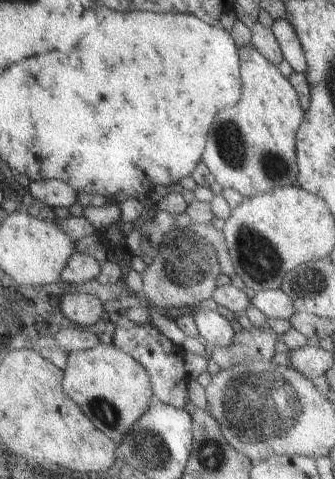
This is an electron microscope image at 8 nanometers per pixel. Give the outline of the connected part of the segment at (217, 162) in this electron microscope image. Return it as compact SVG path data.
M250 44L237 48L237 59L241 84L240 96L236 103L224 110L218 110L218 114L214 116L206 134L206 144L200 160L208 168L216 183L236 190L243 197L249 197L274 188L290 186L292 182L296 182L294 131L298 130L304 111L290 82L272 62L262 58L262 54L258 54Z

